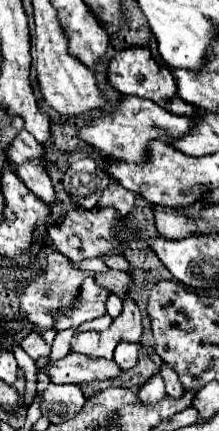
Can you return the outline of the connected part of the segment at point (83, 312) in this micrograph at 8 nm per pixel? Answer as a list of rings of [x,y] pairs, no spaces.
[[[88,276],[84,280],[84,286],[80,290],[80,302],[74,310],[72,316],[60,316],[54,314],[56,320],[56,330],[64,330],[64,328],[78,328],[84,320],[92,320],[98,318],[106,312],[106,298],[110,296],[110,290],[106,290],[104,286],[100,286],[96,282],[96,278]]]

